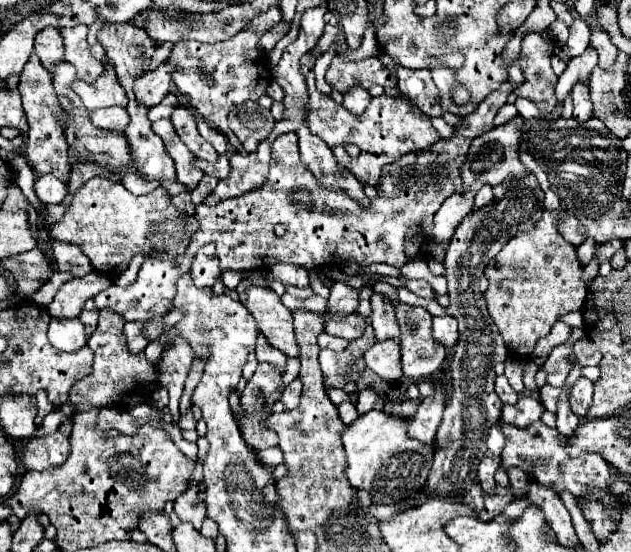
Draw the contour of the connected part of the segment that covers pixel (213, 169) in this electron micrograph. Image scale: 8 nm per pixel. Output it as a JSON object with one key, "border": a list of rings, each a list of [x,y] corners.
{"border":[[[220,156],[218,162],[206,162],[206,160],[196,158],[196,166],[198,166],[202,172],[206,172],[206,174],[218,178],[218,180],[222,180],[222,178],[226,178],[226,176],[230,174],[230,162],[228,162],[226,156]]]}

